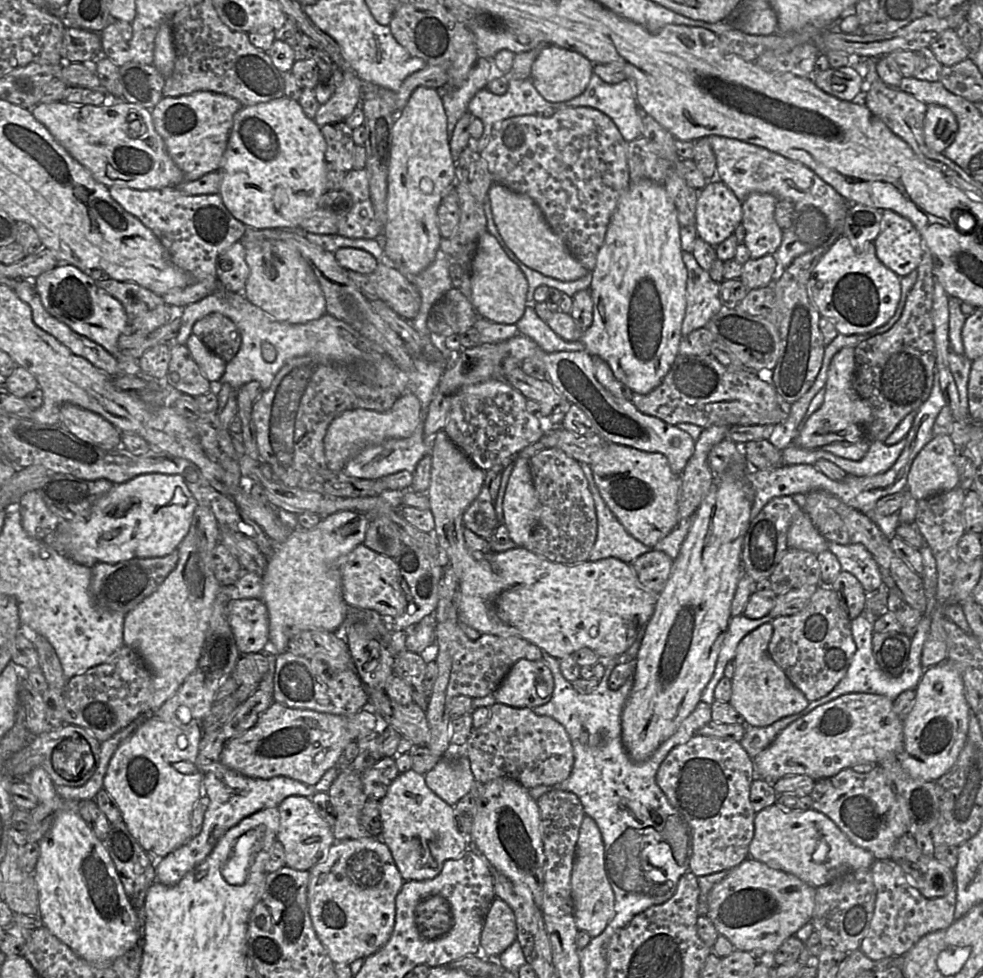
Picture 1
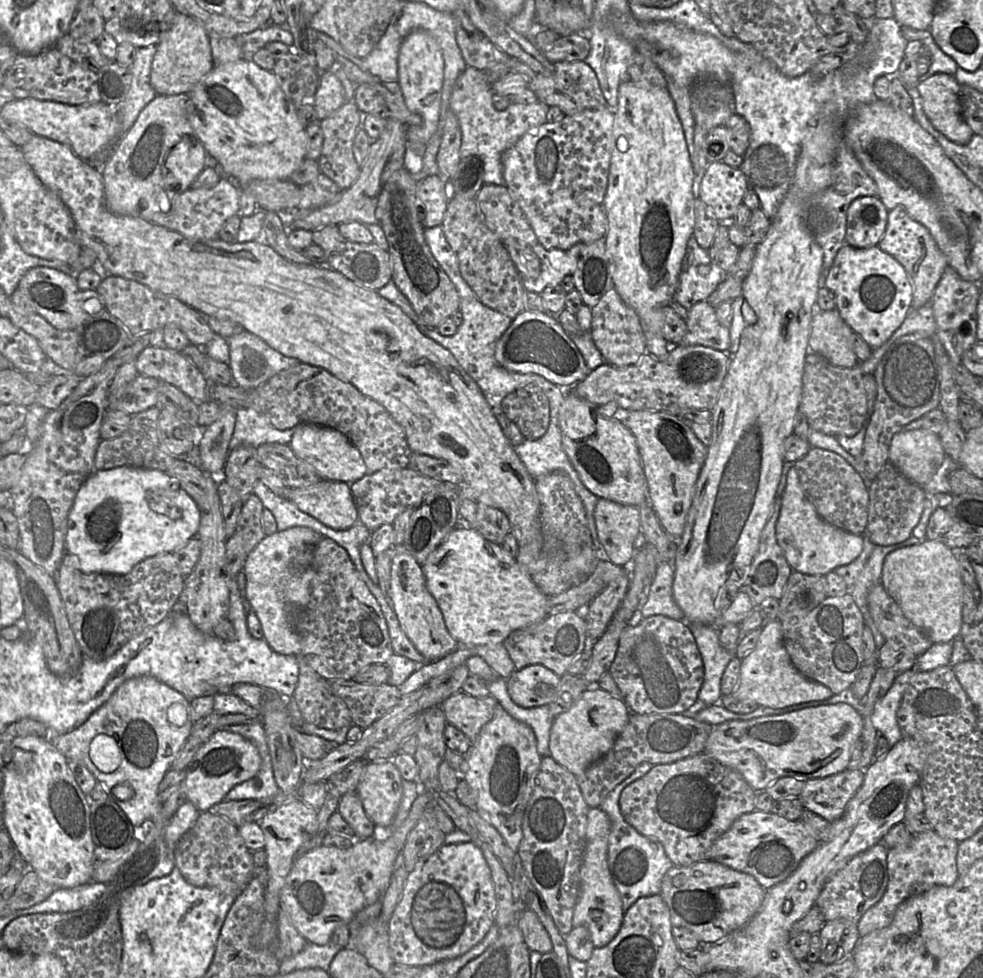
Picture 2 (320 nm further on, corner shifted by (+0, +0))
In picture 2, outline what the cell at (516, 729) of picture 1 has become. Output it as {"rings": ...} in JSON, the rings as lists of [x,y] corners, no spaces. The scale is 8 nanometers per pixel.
{"rings":[[[459,691],[442,702],[440,705],[446,721],[462,731],[473,743],[482,727],[494,715],[497,700],[492,696],[476,698]]]}

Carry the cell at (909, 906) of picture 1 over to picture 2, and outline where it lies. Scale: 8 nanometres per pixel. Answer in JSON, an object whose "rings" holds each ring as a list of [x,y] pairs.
{"rings":[[[933,829],[915,833],[910,844],[896,846],[888,851],[888,884],[882,898],[869,908],[857,923],[860,938],[888,927],[899,906],[908,898],[926,892],[935,886],[952,886],[959,878],[957,871],[958,844],[954,839],[943,837]]]}

